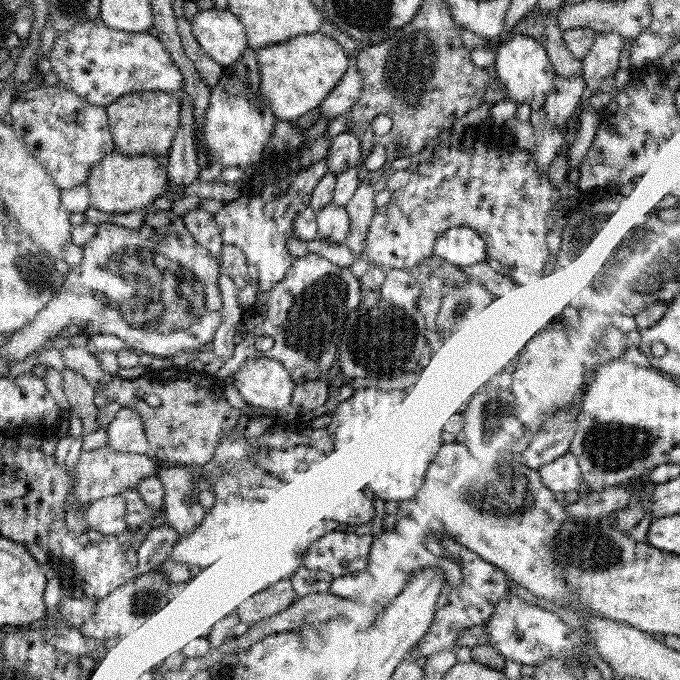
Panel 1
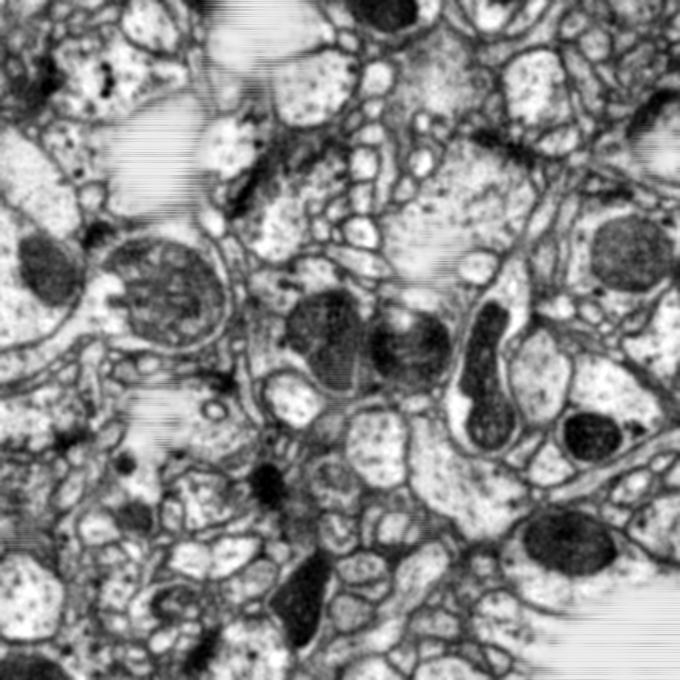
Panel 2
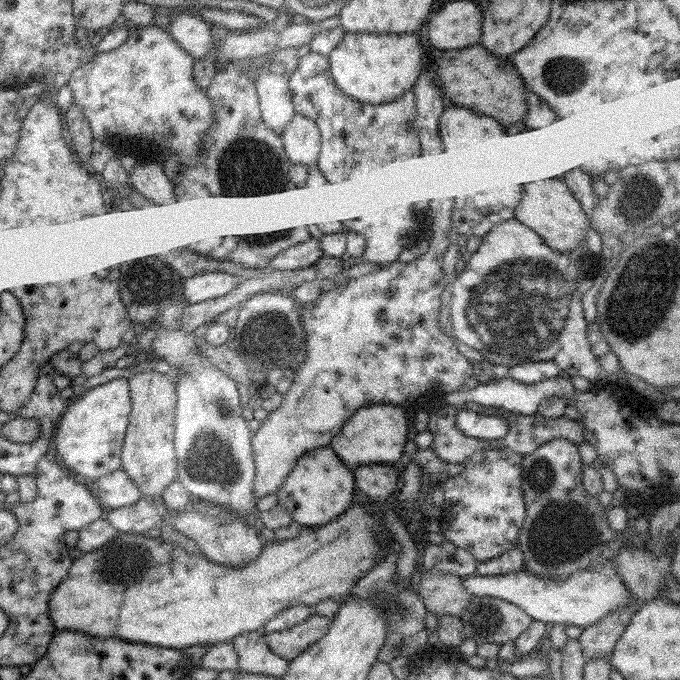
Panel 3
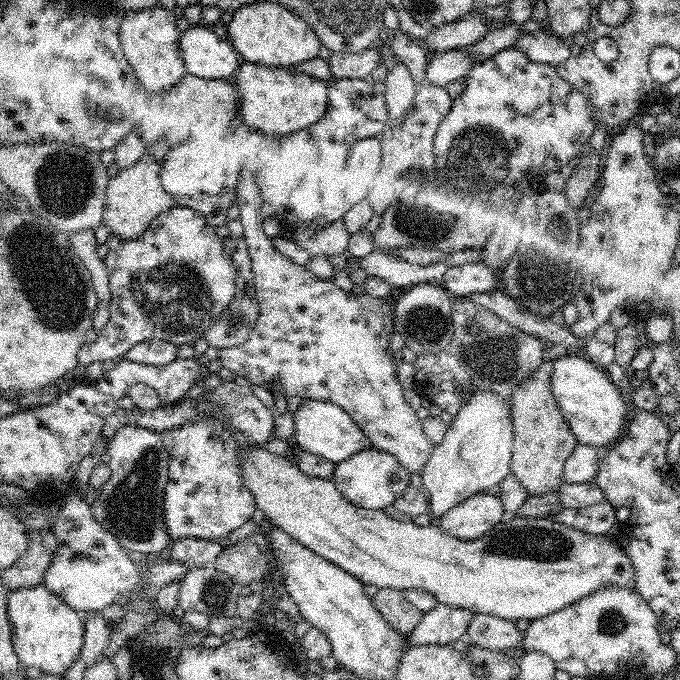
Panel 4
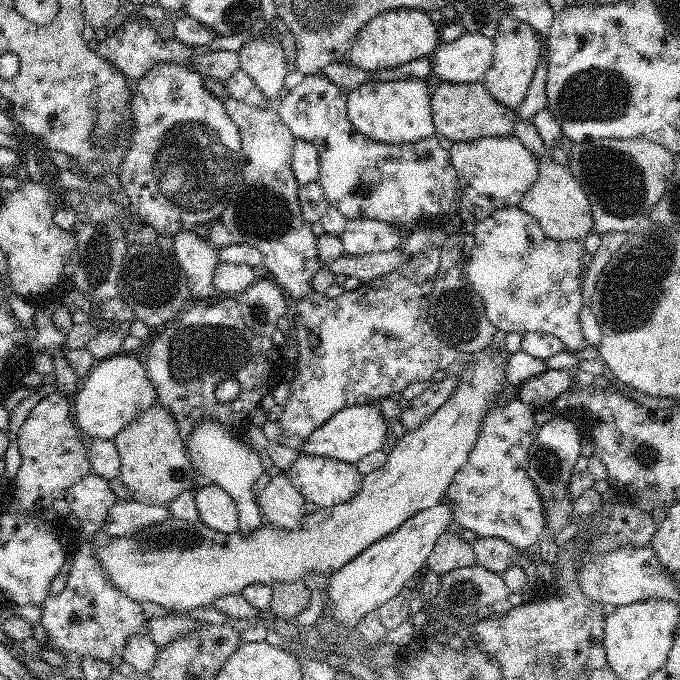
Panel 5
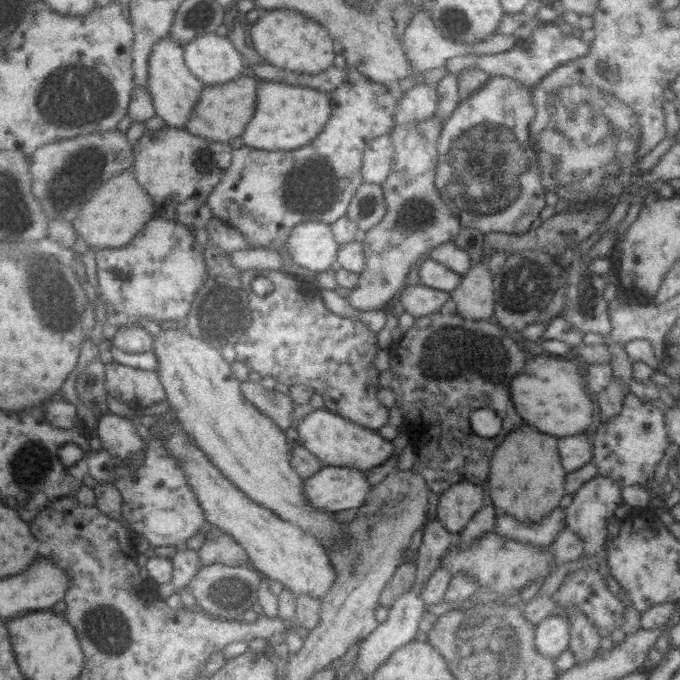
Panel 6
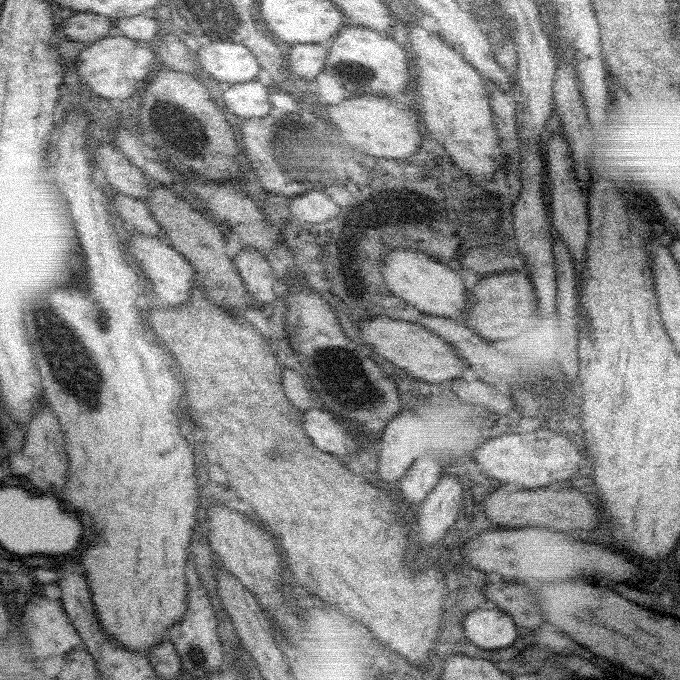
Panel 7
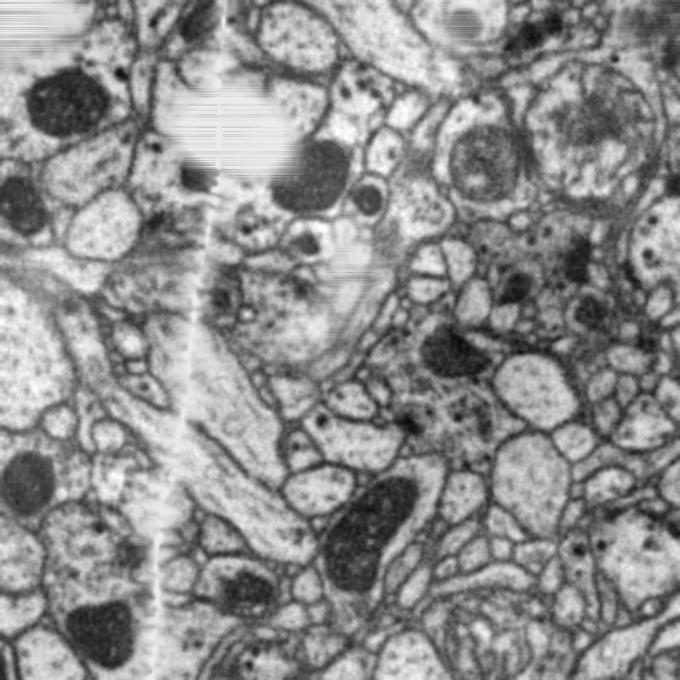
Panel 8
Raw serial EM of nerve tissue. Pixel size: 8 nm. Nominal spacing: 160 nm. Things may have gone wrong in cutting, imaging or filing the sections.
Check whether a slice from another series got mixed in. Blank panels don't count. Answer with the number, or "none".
7

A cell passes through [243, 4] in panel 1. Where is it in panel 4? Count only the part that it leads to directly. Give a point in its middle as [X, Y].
[267, 35]

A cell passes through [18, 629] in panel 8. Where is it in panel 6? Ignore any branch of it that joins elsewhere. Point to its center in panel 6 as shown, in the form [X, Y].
[45, 584]

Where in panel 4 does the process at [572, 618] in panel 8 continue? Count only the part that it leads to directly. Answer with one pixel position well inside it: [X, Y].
[539, 670]

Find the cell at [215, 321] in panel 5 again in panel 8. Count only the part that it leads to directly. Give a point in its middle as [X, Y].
[442, 376]

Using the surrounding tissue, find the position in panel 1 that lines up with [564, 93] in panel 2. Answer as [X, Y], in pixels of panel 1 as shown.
[545, 83]

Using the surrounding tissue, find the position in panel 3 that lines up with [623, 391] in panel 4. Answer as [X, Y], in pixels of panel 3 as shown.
[72, 416]

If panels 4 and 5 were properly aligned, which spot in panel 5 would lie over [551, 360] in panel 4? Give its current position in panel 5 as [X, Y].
[137, 357]

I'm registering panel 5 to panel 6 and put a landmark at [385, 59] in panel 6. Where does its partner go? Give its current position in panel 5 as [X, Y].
[294, 59]

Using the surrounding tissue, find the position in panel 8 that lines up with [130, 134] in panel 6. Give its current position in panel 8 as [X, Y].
[129, 142]

